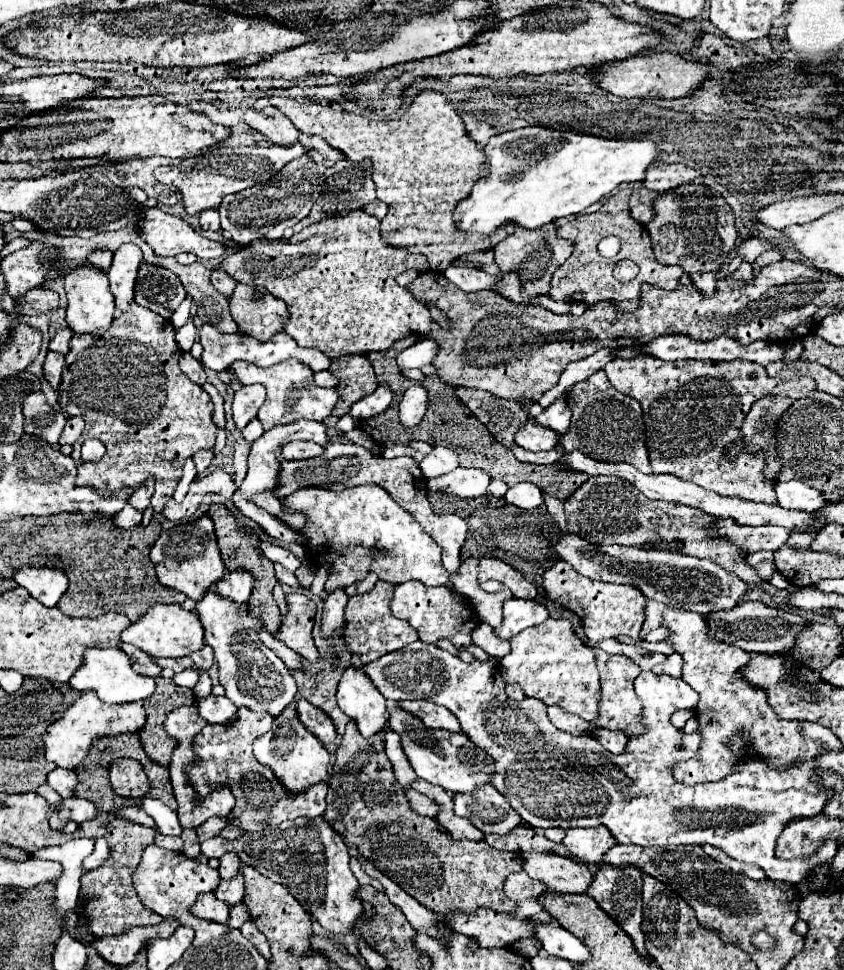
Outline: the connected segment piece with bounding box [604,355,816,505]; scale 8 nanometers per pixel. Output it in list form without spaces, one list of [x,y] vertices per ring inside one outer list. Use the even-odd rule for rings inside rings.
[[[654,355],[614,359],[604,367],[610,383],[624,395],[642,403],[646,423],[646,449],[654,473],[672,473],[684,481],[704,483],[704,489],[724,497],[742,497],[756,503],[778,505],[774,483],[766,479],[766,459],[742,441],[742,421],[752,403],[766,395],[808,397],[816,389],[810,377],[770,377],[754,361],[662,361]],[[738,443],[738,457],[728,457],[728,445]]]

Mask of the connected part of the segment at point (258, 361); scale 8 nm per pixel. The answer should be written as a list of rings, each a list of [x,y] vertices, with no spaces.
[[[204,323],[204,325],[200,327],[200,331],[198,331],[198,337],[200,337],[200,343],[202,343],[202,347],[204,347],[204,353],[202,353],[202,359],[200,359],[200,361],[202,361],[204,367],[208,367],[208,369],[212,369],[212,371],[226,371],[226,369],[228,369],[234,361],[238,361],[238,359],[246,359],[248,363],[254,363],[254,365],[260,365],[260,367],[270,367],[270,365],[274,365],[274,363],[278,363],[278,361],[282,361],[282,359],[292,357],[292,359],[296,359],[296,361],[302,361],[304,365],[310,365],[312,371],[324,371],[324,369],[328,369],[328,365],[330,365],[330,359],[328,359],[322,351],[298,347],[296,341],[294,341],[290,335],[286,335],[286,333],[276,333],[270,341],[260,343],[258,339],[248,337],[248,335],[244,335],[244,333],[234,333],[234,335],[218,333],[216,327]]]

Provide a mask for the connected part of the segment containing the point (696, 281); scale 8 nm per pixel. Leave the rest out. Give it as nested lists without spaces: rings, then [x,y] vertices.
[[[718,271],[716,273],[690,273],[690,279],[692,279],[692,285],[698,291],[702,291],[702,297],[712,297],[714,289],[718,285],[716,275],[718,275]]]

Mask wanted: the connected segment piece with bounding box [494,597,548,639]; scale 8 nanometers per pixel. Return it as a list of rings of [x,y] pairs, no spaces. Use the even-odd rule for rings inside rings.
[[[514,597],[504,603],[504,623],[502,627],[494,629],[494,633],[498,637],[510,639],[518,631],[532,625],[540,625],[546,619],[548,619],[548,609],[544,605],[540,605],[538,601],[522,601]]]

